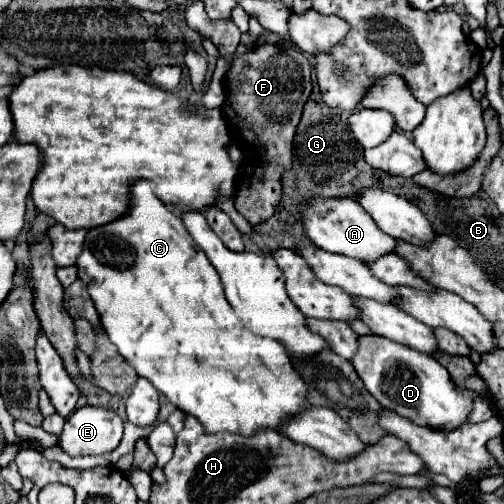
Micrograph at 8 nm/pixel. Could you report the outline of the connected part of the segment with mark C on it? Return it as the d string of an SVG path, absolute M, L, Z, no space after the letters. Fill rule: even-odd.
M132 180L130 182L130 206L126 210L126 214L122 214L120 218L98 226L98 228L90 228L82 254L76 260L76 268L78 268L78 278L84 282L84 286L88 288L88 294L100 314L100 322L104 332L108 334L110 342L116 344L118 352L124 356L124 360L138 372L138 376L144 376L152 382L152 386L162 392L174 406L178 406L180 410L196 416L204 430L208 434L214 432L240 432L240 434L252 434L260 428L274 428L278 430L280 422L284 418L288 418L290 414L296 414L296 410L302 410L304 406L310 406L304 396L308 386L302 382L302 378L294 372L292 362L284 350L284 346L272 338L264 338L258 334L252 334L250 330L246 330L240 320L236 318L236 314L232 312L232 306L228 304L222 284L220 284L220 276L218 272L212 268L210 260L204 256L204 252L196 246L196 242L192 240L192 236L188 234L188 230L184 228L184 224L180 222L180 216L176 216L176 212L172 212L160 198L154 196L152 192L152 184L148 180Z

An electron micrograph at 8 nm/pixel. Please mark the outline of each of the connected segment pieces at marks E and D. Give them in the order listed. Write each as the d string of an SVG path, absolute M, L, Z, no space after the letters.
M84 406L66 418L58 448L68 456L96 456L116 450L124 426L116 412L108 408Z
M366 334L358 336L358 354L350 362L366 390L384 408L430 428L452 430L466 424L466 416L472 410L472 400L464 400L464 396L454 392L454 382L450 380L446 368L430 354L418 352L384 336Z

